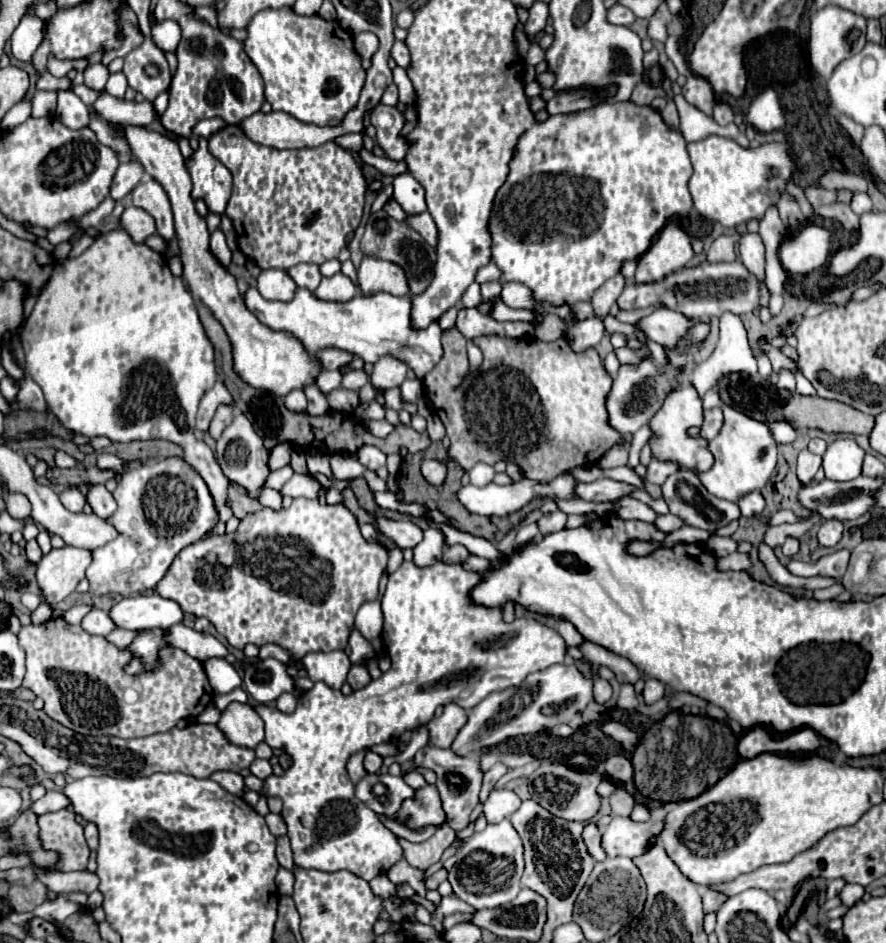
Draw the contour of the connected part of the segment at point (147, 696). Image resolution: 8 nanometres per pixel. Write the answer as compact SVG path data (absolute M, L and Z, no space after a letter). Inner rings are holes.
M65 618L23 626L17 638L27 652L23 686L45 702L47 716L85 736L139 738L167 732L179 720L199 716L213 698L203 664L181 648L171 648L167 660L155 672L127 676L123 672L127 648L119 648L103 636L93 636L81 624L73 626Z

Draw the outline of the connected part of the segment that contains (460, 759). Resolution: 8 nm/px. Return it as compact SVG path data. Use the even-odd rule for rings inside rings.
M425 746L415 754L415 764L421 768L429 768L437 774L437 790L443 800L443 810L447 814L447 824L451 828L465 828L471 822L471 814L479 804L479 790L483 784L483 770L479 768L479 760L475 756L455 756L451 748L435 748Z

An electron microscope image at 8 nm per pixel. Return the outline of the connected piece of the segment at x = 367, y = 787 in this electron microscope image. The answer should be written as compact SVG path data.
M367 774L355 786L355 796L373 812L389 820L399 820L399 808L403 800L415 798L415 790L407 786L401 776Z

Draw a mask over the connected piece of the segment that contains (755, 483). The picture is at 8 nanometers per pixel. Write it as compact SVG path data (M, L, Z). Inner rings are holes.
M723 406L723 428L715 440L707 442L707 448L711 448L715 462L707 472L697 472L697 476L707 492L731 502L747 492L761 490L777 464L777 442L773 440L769 426L733 410L731 406Z

